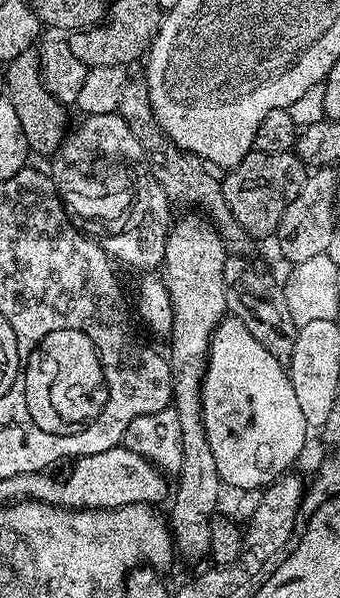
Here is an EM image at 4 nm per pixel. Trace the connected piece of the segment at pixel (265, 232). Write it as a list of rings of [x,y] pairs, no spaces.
[[[251,151],[239,165],[221,178],[224,203],[247,238],[273,238],[277,234],[280,219],[284,219],[284,211],[288,211],[288,203],[300,195],[300,187],[304,187],[307,176],[307,166],[302,164],[297,152]]]

